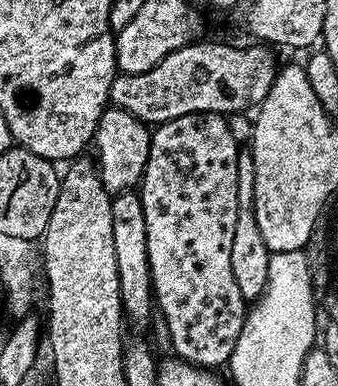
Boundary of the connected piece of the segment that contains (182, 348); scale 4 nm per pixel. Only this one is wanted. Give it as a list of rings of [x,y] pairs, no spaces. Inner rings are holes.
[[[188,114],[160,123],[152,131],[145,171],[139,183],[143,220],[147,220],[147,256],[153,296],[169,329],[169,346],[176,357],[193,366],[224,367],[239,332],[243,332],[247,303],[231,272],[231,239],[235,236],[237,152],[239,143],[223,114]]]

